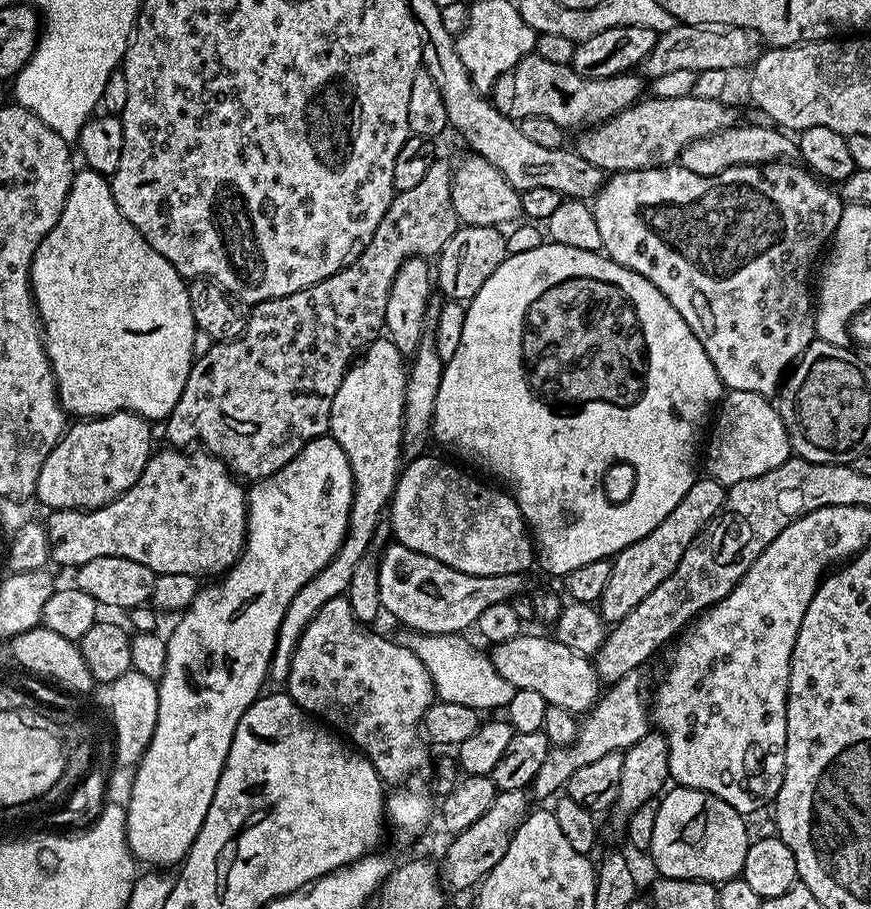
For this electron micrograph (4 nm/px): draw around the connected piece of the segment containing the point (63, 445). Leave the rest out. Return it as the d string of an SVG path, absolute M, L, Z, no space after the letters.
M115 412L112 416L80 418L67 429L60 441L50 450L34 493L35 499L45 504L45 509L61 512L78 510L89 512L114 502L138 482L148 459L154 455L152 448L153 425L143 416L132 412Z

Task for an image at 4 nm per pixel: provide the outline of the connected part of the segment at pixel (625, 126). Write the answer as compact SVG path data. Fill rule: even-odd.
M693 95L641 98L618 115L595 126L585 127L577 135L581 136L574 143L574 151L608 174L672 166L679 161L682 150L690 142L737 123L735 110L724 103L723 99L711 100Z

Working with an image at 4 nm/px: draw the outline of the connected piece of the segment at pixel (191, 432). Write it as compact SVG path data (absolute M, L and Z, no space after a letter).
M437 158L430 166L430 170L426 170L426 178L422 178L422 182L418 182L410 190L402 190L393 195L390 206L386 210L386 214L382 214L382 222L378 222L378 230L374 230L370 242L343 268L330 274L330 278L322 278L322 282L318 282L314 286L306 286L294 294L286 294L282 298L263 300L261 304L251 305L248 313L248 328L241 336L233 340L214 342L210 346L210 350L206 350L206 354L195 357L190 374L186 378L186 386L182 390L182 398L178 398L174 410L163 425L164 432L168 435L169 442L172 443L169 445L173 449L184 450L189 447L187 444L201 440L204 443L201 444L203 451L217 456L233 476L244 482L255 482L264 480L268 476L273 476L278 470L282 470L282 466L286 466L286 462L290 462L304 449L306 442L325 435L330 426L330 410L334 402L334 394L338 394L338 386L342 386L342 378L360 353L381 335L386 318L386 298L390 298L390 286L394 286L394 274L398 274L398 266L402 266L402 262L406 262L412 256L435 257L442 250L442 246L446 246L446 242L450 242L450 238L457 230L458 221L452 201L453 171L451 163L448 165L444 158Z

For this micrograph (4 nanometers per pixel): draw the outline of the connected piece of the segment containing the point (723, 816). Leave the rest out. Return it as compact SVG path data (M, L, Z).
M697 788L665 791L659 797L658 818L654 821L654 842L650 849L652 864L661 877L669 880L711 880L719 886L725 880L735 880L743 873L746 850L750 843L745 817L734 806L722 802L722 798L700 792Z

